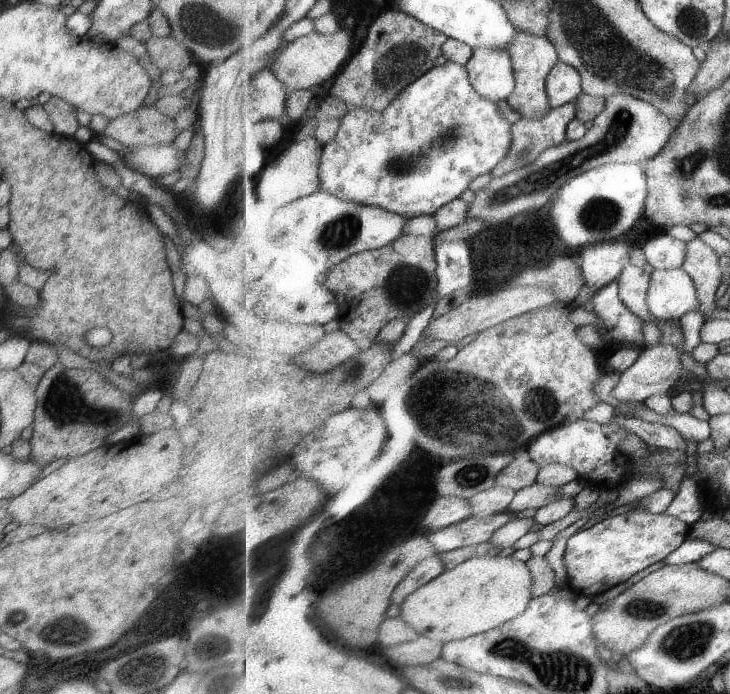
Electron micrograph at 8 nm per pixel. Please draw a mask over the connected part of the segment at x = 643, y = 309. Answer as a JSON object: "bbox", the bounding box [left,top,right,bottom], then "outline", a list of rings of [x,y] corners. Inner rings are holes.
{"bbox":[618,264,653,320],"outline":[[[628,264],[618,278],[620,296],[642,318],[650,320],[653,314],[649,307],[649,292],[653,281],[653,273],[648,273],[643,267]]]}

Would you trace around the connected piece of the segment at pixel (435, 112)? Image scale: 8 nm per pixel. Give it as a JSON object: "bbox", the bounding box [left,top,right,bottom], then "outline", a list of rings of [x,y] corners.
{"bbox":[320,61,514,219],"outline":[[[447,61],[442,66],[434,67],[424,77],[404,88],[398,94],[398,98],[386,110],[370,110],[368,112],[364,108],[356,108],[356,110],[350,111],[348,116],[341,120],[338,133],[333,140],[324,146],[320,170],[320,176],[322,176],[320,191],[332,192],[332,194],[341,196],[344,200],[351,200],[352,202],[358,202],[358,204],[382,206],[382,208],[387,208],[410,219],[421,216],[435,216],[440,208],[444,208],[446,204],[454,202],[466,190],[471,189],[471,184],[474,180],[485,174],[492,173],[494,168],[510,154],[512,144],[514,144],[512,128],[514,128],[514,125],[502,114],[500,103],[494,102],[494,100],[490,100],[490,98],[486,98],[486,96],[482,96],[481,92],[478,92],[478,89],[473,85],[473,80],[470,78],[470,71],[467,65]]]}

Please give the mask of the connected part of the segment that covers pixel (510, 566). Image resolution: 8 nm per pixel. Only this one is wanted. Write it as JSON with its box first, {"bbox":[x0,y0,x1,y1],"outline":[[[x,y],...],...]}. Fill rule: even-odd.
{"bbox":[402,556,534,643],"outline":[[[477,556],[447,570],[416,590],[402,606],[402,617],[422,637],[443,643],[470,638],[524,614],[534,600],[534,572],[527,562],[504,556]]]}

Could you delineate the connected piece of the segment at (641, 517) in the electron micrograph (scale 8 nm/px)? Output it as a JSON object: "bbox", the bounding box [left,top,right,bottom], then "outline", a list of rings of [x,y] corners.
{"bbox":[564,510,690,600],"outline":[[[645,510],[626,513],[600,520],[587,530],[570,537],[564,563],[569,585],[584,600],[628,581],[642,570],[662,562],[689,539],[690,525],[667,512],[654,514]]]}

